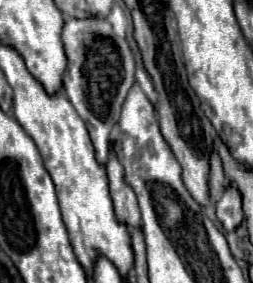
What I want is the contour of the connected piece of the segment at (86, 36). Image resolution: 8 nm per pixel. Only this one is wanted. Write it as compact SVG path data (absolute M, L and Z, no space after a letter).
M68 18L62 32L62 42L68 56L68 68L64 72L64 94L76 108L78 116L86 122L90 138L96 148L98 162L106 164L110 130L120 118L120 108L126 100L128 90L134 84L134 60L126 64L124 52L118 50L114 42L112 26L106 18L88 18L76 20Z

